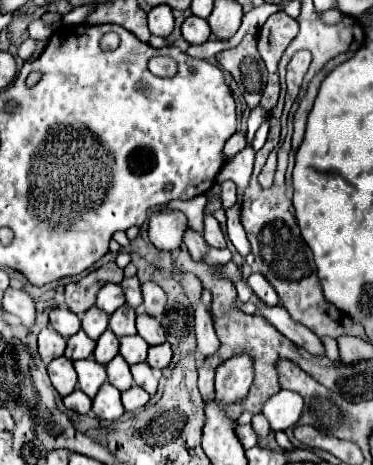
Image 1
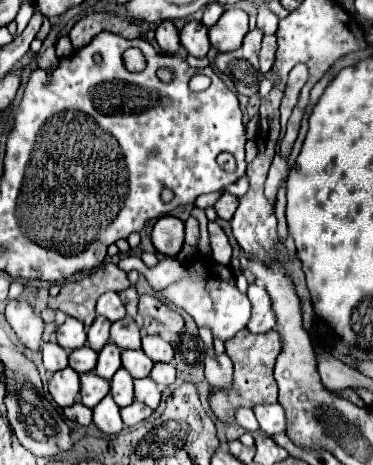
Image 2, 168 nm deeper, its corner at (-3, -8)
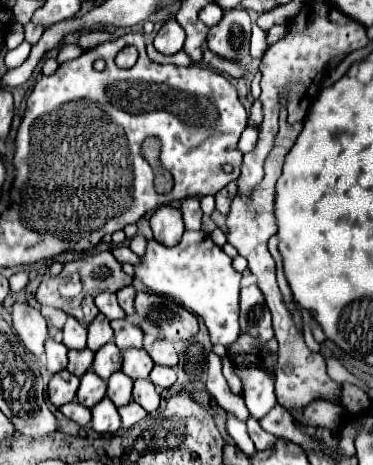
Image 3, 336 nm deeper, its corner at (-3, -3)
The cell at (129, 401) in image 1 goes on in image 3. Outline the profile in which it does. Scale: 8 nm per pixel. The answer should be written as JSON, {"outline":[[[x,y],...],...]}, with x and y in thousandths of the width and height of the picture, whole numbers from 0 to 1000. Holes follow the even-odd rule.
{"outline":[[[351,862],[351,867],[330,871],[330,875],[319,875],[319,892],[324,892],[330,918],[357,918],[362,910],[373,910],[378,901],[394,897],[394,884],[373,867]]]}

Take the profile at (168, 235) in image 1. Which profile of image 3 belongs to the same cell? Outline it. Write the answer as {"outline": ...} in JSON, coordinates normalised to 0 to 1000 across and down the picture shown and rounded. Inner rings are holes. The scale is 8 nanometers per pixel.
{"outline":[[[453,441],[426,445],[410,462],[405,462],[405,492],[416,505],[416,518],[464,531],[480,523],[480,514],[496,501],[491,488],[491,471],[485,471],[485,454]]]}

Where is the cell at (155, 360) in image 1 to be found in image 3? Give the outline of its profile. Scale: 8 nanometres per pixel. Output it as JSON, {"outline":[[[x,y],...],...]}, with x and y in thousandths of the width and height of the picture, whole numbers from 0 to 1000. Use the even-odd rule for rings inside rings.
{"outline":[[[416,785],[399,815],[416,824],[416,832],[432,841],[432,837],[448,837],[469,824],[475,815],[475,802],[464,789],[437,789],[437,785]]]}

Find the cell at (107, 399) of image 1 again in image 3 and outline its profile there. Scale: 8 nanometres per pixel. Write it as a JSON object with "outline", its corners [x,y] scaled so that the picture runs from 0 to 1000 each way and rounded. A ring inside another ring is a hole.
{"outline":[[[276,854],[249,880],[249,901],[244,901],[244,914],[260,931],[271,935],[287,935],[287,931],[308,931],[319,918],[324,918],[324,901],[319,901],[319,888],[314,888],[314,875],[308,867],[292,858],[292,854]]]}

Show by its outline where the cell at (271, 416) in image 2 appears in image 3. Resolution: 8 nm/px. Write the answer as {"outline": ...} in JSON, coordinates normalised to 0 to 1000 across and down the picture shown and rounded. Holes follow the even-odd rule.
{"outline":[[[630,789],[630,802],[651,819],[651,858],[662,880],[684,901],[705,901],[743,871],[732,845],[732,806],[689,789]]]}

